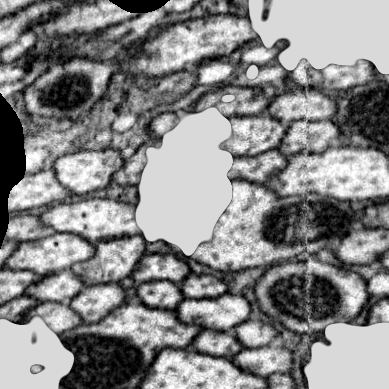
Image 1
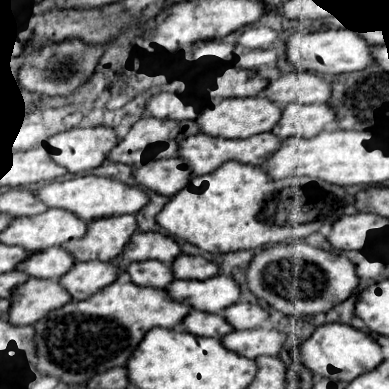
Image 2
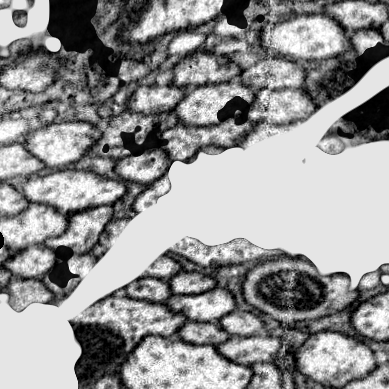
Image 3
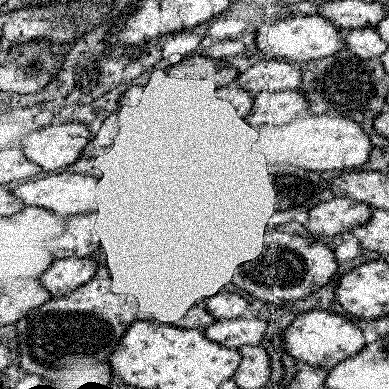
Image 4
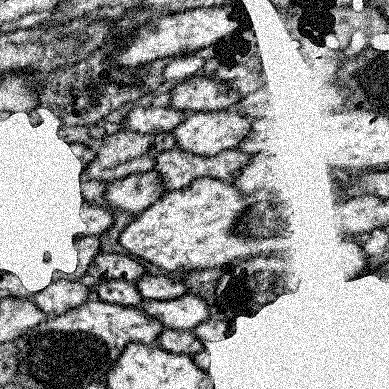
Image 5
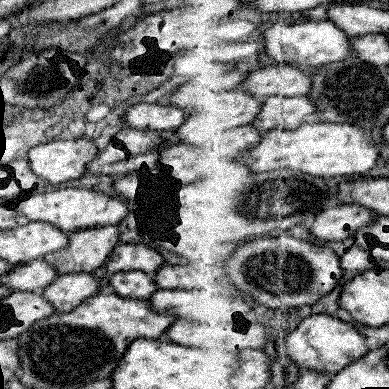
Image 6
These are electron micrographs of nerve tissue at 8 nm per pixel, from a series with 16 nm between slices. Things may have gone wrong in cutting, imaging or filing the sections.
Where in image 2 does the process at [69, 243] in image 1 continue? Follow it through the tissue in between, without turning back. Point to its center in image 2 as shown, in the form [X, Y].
[52, 227]

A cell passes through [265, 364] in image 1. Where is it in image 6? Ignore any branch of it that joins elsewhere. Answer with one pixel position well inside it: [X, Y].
[232, 337]

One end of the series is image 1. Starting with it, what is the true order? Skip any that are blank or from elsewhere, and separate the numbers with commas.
1, 6, 2, 4, 3, 5

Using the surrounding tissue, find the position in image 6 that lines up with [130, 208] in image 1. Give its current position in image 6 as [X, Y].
[103, 198]

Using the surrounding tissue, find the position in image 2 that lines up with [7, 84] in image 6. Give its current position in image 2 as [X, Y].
[26, 71]

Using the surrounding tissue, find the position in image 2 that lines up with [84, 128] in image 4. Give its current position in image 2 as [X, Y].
[112, 131]

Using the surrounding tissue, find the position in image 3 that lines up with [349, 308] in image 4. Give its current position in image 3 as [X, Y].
[362, 330]

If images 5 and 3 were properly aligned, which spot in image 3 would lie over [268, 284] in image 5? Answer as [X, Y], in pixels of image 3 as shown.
[295, 282]

